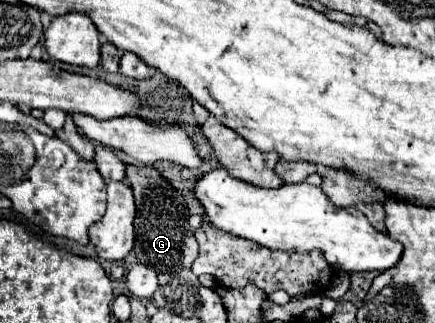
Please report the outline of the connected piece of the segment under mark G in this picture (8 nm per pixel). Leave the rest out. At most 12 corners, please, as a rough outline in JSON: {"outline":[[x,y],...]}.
{"outline":[[127,165],[133,249],[157,273],[191,269],[199,247],[183,193]]}

